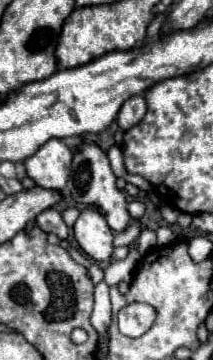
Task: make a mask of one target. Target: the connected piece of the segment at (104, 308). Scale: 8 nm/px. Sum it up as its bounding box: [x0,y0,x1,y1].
[92,282,112,334]

